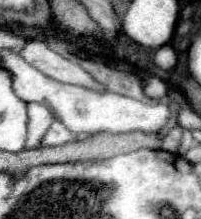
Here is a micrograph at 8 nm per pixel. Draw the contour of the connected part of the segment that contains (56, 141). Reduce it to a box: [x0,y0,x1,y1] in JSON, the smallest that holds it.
[44,122,78,146]

